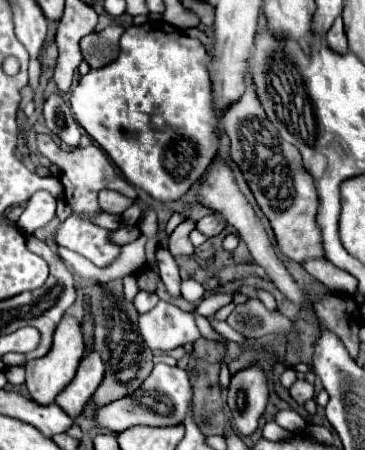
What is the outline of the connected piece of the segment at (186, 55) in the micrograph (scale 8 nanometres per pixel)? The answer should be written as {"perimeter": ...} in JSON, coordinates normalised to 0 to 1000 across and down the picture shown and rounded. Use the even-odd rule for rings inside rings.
{"perimeter":[[[400,47],[395,56],[362,56],[362,60],[351,60],[340,69],[340,78],[329,82],[329,122],[323,122],[323,131],[312,140],[301,140],[296,149],[252,153],[252,158],[241,158],[241,167],[219,171],[214,176],[214,189],[197,202],[192,229],[197,229],[197,247],[203,247],[208,269],[296,340],[296,349],[318,362],[318,371],[334,380],[334,389],[351,398],[351,407],[362,407],[367,416],[395,420],[416,442],[427,442],[438,451],[488,447],[553,393],[553,384],[564,380],[564,371],[581,362],[581,353],[592,344],[603,264],[597,264],[592,238],[586,238],[586,207],[581,207],[581,176],[575,176],[575,158],[570,158],[570,122],[564,122],[564,109],[553,104],[553,96],[542,87],[526,87],[526,82],[482,69],[460,51]]]}

